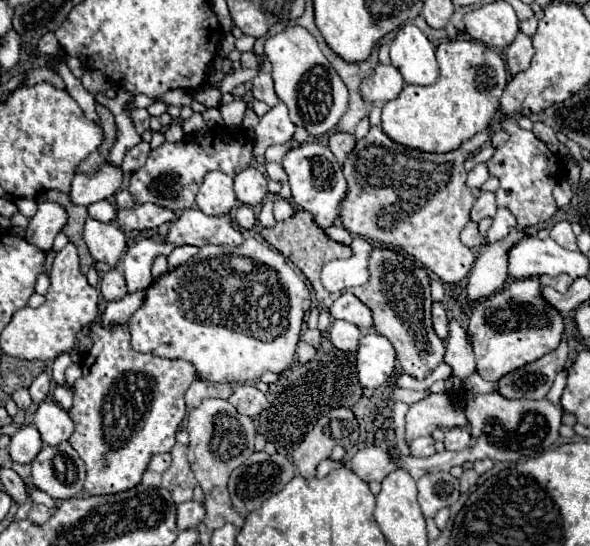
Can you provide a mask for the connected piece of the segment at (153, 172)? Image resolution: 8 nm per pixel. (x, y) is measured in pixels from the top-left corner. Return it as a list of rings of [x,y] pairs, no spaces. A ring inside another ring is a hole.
[[[228,128],[206,130],[204,134],[190,134],[184,140],[174,142],[174,144],[164,142],[160,148],[152,150],[146,164],[132,174],[128,192],[132,194],[136,204],[152,202],[180,216],[180,212],[196,204],[196,194],[208,172],[220,170],[234,178],[238,172],[246,170],[252,164],[254,160],[252,150],[254,146],[248,136],[242,136],[242,134],[238,136],[236,132],[230,132]]]

